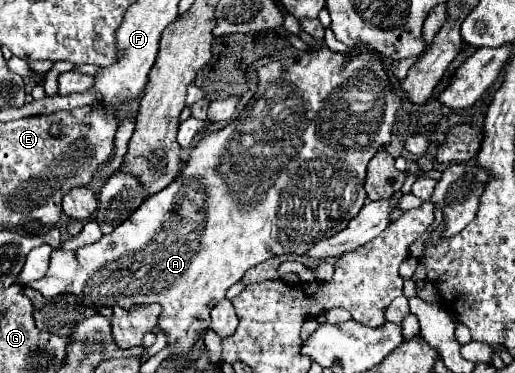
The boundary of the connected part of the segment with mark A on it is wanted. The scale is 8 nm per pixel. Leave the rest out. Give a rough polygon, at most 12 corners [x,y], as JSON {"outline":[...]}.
{"outline":[[377,51],[257,69],[247,111],[45,297],[161,303],[185,355],[243,273],[365,203]]}

